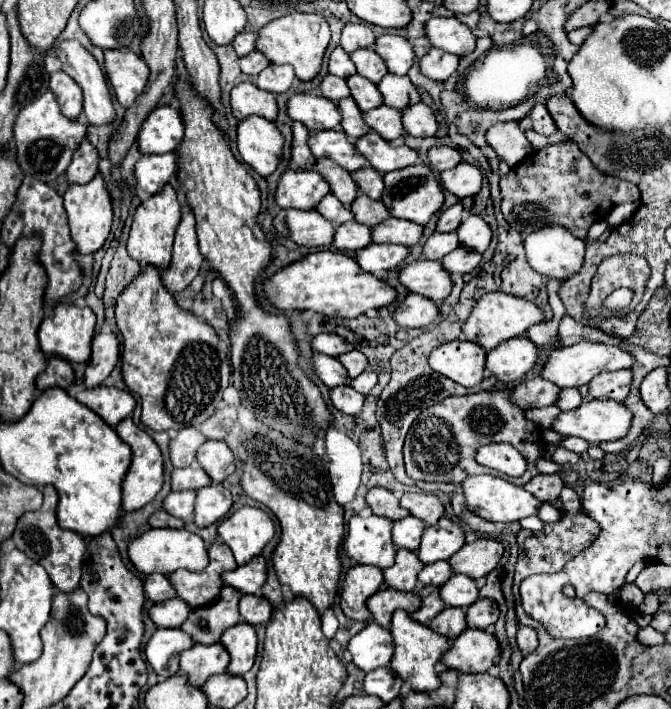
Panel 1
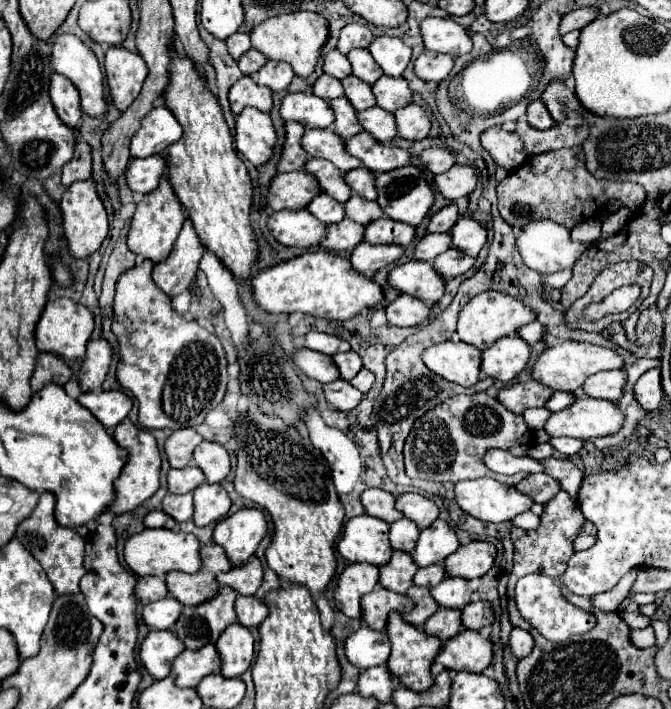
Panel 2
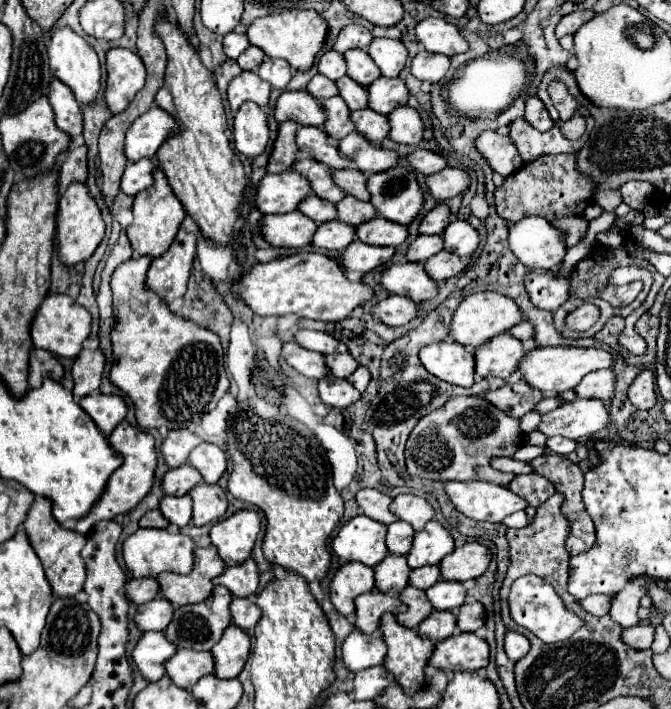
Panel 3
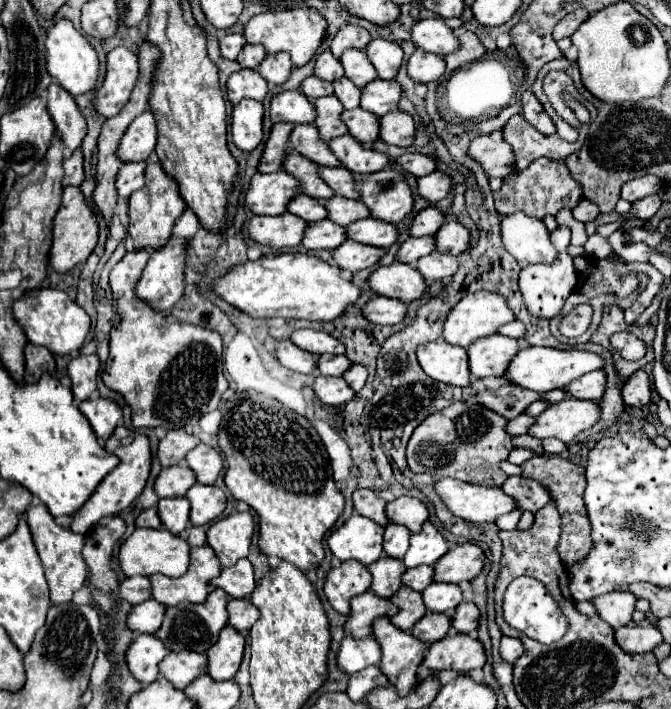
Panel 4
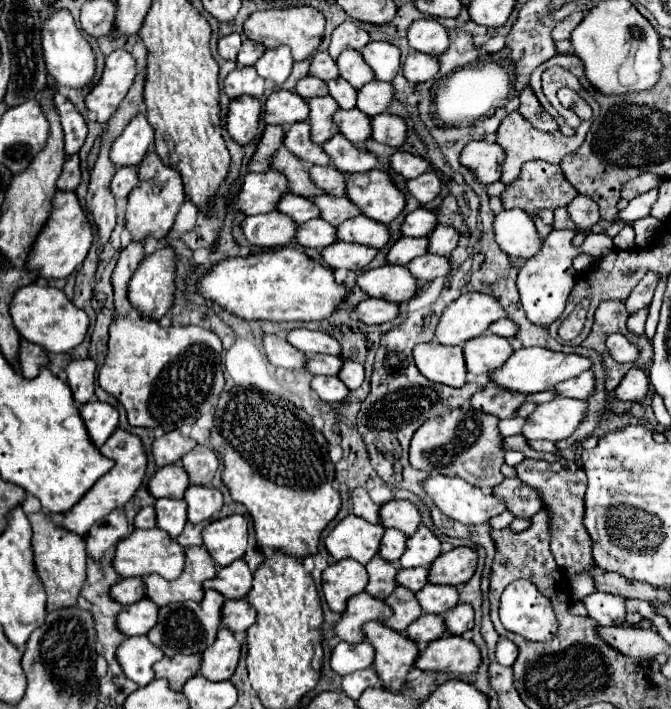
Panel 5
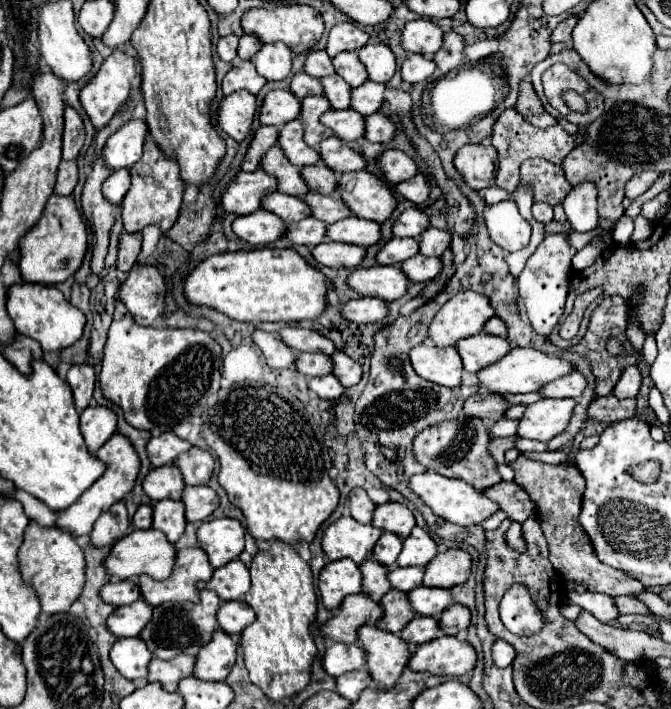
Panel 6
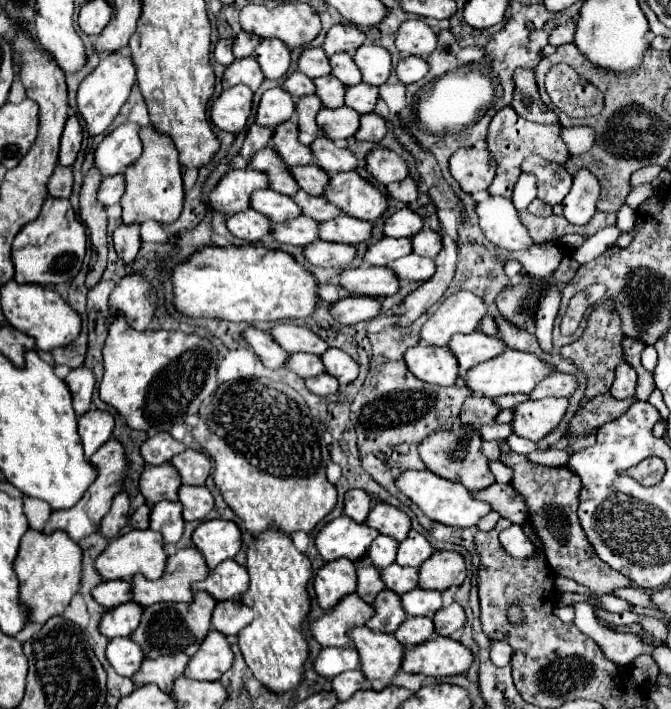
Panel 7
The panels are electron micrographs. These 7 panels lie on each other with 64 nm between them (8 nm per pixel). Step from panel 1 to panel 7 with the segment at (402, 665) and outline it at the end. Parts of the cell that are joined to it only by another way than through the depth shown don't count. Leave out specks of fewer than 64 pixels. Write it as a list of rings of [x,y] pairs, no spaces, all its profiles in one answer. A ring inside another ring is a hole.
[[[366,626],[352,628],[348,638],[360,656],[360,670],[370,680],[370,686],[374,690],[386,688],[390,678],[400,670],[404,646],[392,634],[372,632]]]

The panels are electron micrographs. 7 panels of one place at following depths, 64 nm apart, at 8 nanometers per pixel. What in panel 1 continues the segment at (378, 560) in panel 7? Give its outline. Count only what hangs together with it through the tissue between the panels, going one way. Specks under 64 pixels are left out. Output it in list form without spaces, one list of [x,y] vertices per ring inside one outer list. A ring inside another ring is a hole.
[[[406,516],[402,520],[396,520],[392,526],[392,540],[398,548],[406,548],[406,550],[416,550],[420,544],[424,532],[424,524],[418,518]]]

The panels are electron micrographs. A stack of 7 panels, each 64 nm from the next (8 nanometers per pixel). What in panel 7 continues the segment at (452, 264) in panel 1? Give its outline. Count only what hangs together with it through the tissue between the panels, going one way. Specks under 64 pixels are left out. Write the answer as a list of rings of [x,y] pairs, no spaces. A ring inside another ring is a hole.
[[[408,254],[400,260],[394,260],[388,268],[394,274],[396,274],[396,270],[400,270],[396,274],[396,278],[402,280],[402,282],[404,280],[408,280],[408,282],[426,282],[434,274],[436,264],[434,264],[434,260],[428,260],[428,258],[422,258],[422,256],[416,256],[416,254]],[[402,270],[406,270],[406,272],[402,272]]]

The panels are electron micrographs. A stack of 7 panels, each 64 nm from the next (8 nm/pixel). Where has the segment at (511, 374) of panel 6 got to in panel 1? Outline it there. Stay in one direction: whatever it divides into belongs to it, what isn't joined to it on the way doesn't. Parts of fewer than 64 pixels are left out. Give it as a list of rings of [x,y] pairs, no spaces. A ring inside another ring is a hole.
[[[584,340],[584,342],[572,344],[572,346],[562,346],[558,350],[552,350],[552,354],[546,358],[546,362],[542,366],[540,376],[544,380],[554,382],[560,388],[570,388],[570,386],[580,388],[580,386],[588,384],[594,376],[598,376],[602,372],[630,368],[632,362],[634,362],[634,358],[628,352],[624,352],[622,348],[618,348],[618,346],[612,346],[612,344],[596,344],[596,342]]]

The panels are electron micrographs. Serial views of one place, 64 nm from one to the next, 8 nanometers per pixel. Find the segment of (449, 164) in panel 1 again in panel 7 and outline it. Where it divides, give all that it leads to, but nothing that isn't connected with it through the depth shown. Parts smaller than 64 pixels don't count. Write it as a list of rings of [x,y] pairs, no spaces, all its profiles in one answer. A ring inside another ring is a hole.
[[[380,146],[374,148],[372,152],[368,152],[366,170],[376,182],[380,182],[384,186],[388,186],[392,182],[400,182],[408,176],[406,162],[396,152],[380,148]]]

